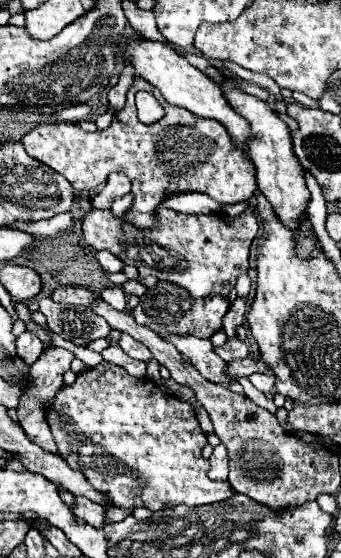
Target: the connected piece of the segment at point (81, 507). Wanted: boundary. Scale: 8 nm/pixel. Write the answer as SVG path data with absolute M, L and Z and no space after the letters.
M75 497L75 507L73 507L73 515L83 519L89 525L95 525L97 529L105 527L105 509L99 509L99 505L95 505L93 501L89 501L87 497Z

